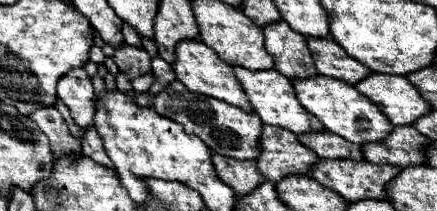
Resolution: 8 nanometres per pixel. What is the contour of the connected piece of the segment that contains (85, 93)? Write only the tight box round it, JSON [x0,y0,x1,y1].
[57,68,95,128]

